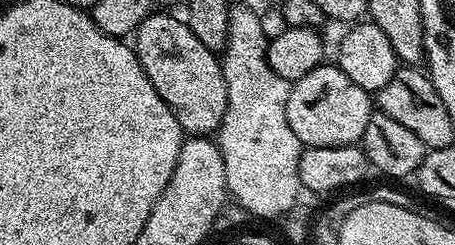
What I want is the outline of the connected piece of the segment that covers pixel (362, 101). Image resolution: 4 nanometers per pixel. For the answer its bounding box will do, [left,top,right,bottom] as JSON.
[286,65,371,147]

